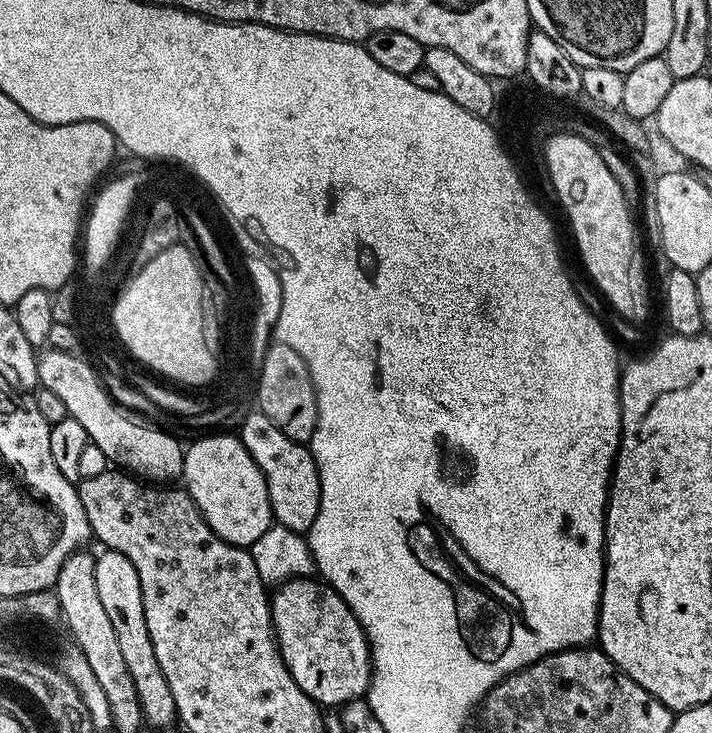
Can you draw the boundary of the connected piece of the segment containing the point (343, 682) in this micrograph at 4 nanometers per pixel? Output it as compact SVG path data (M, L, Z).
M312 578L287 580L271 593L276 645L280 648L280 657L284 659L286 670L290 670L294 682L298 682L300 689L311 700L321 706L343 706L351 700L367 697L372 681L372 649L368 647L366 634L350 606L346 606L346 602L327 584L320 582L316 585L314 581Z

